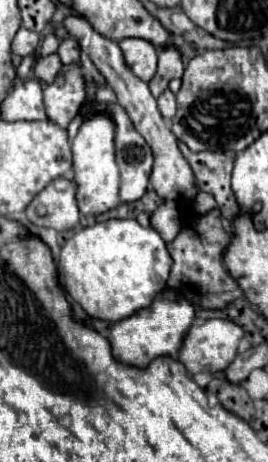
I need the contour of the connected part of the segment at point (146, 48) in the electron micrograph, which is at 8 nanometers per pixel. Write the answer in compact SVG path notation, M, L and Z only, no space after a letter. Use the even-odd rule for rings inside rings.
M125 38L119 42L127 66L139 76L143 82L149 82L157 72L157 50L151 42L141 38Z

